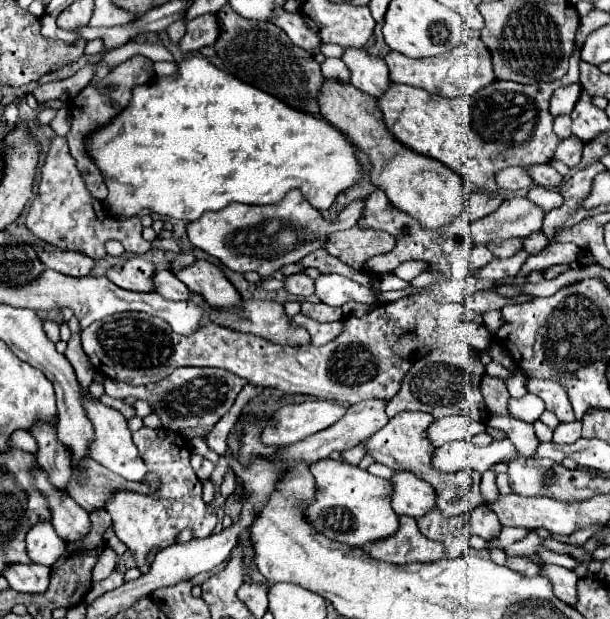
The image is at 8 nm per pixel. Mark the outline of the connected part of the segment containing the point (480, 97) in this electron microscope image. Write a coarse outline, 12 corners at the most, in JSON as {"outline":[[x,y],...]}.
{"outline":[[495,81],[445,99],[391,83],[387,129],[466,187],[549,163],[549,99],[579,81]]}

